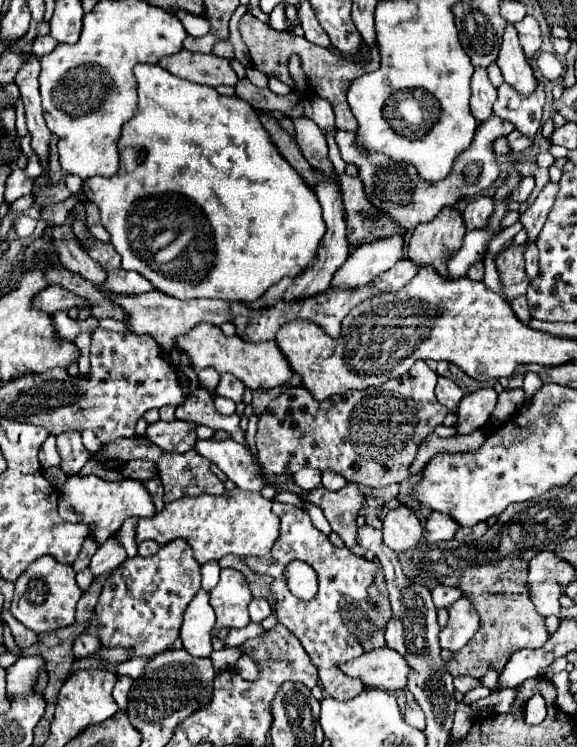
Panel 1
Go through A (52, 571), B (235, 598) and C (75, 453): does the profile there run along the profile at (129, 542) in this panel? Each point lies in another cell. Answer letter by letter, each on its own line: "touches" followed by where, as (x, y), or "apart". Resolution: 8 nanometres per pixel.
A: apart
B: apart
C: apart

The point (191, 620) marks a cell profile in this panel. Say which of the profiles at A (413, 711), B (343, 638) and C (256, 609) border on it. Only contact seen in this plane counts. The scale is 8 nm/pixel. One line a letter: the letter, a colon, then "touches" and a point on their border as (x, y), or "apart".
A: apart
B: apart
C: apart

